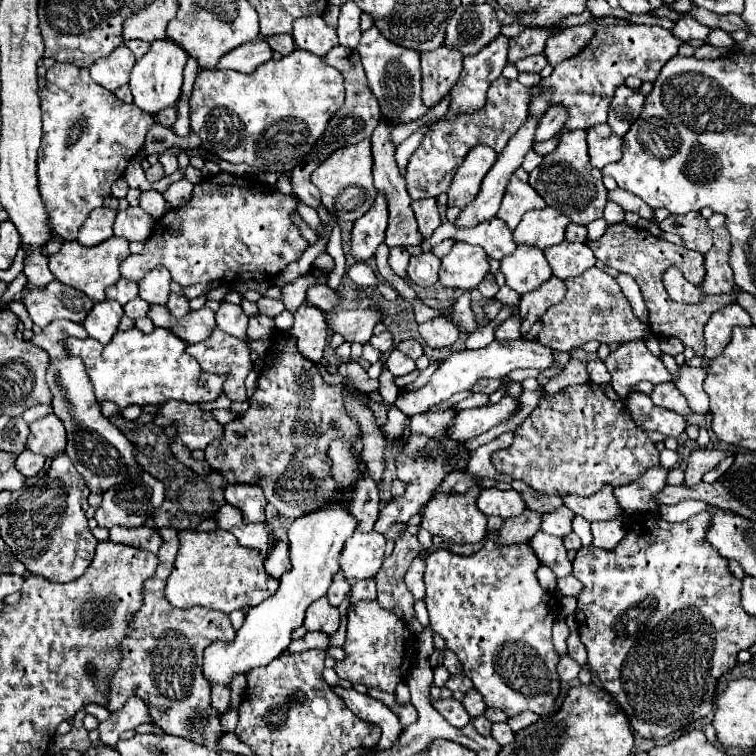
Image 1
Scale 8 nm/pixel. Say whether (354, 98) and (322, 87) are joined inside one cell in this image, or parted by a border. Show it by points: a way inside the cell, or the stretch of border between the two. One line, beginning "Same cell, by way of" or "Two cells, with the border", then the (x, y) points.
Two cells, with the border (329, 119), (343, 105), (345, 86), (341, 72), (338, 72), (337, 69), (330, 65), (325, 65), (323, 60)

